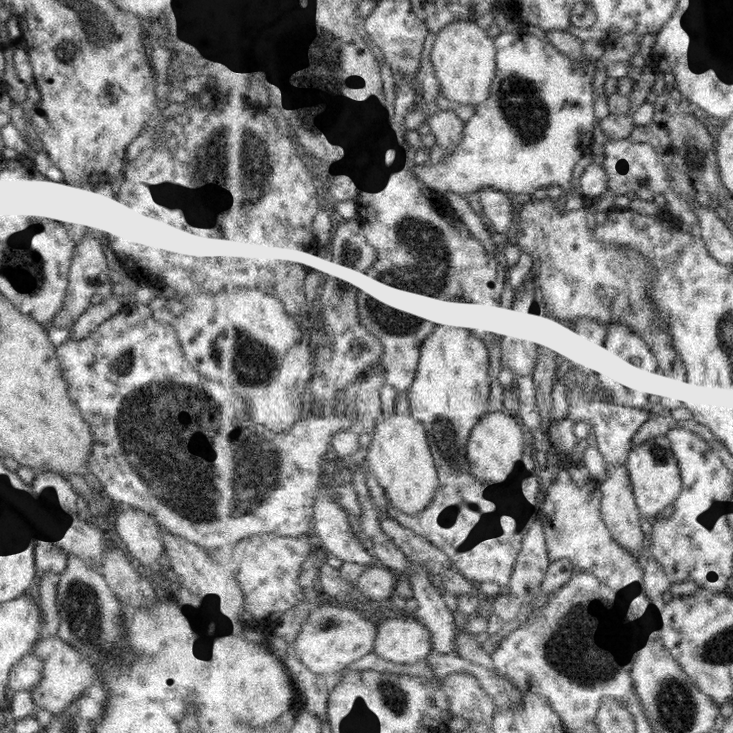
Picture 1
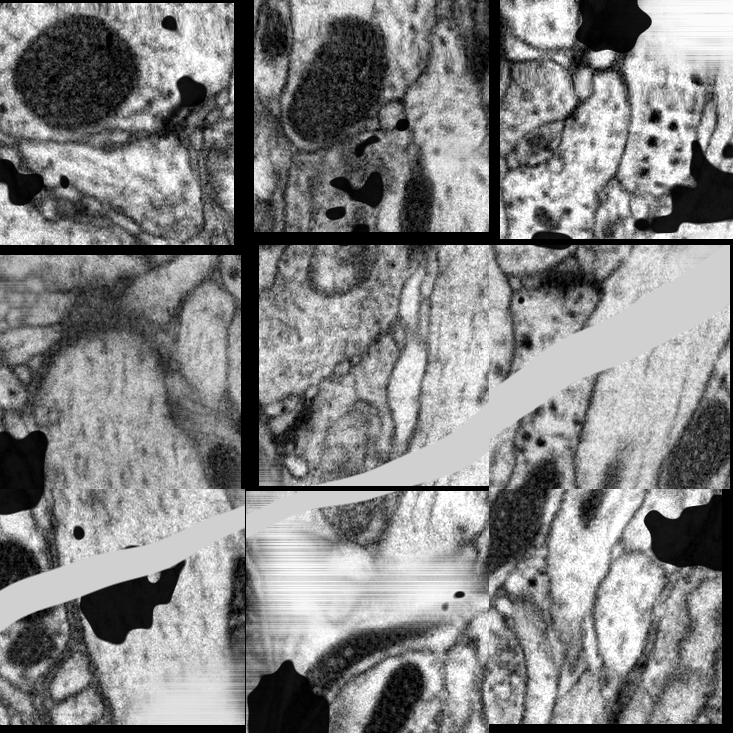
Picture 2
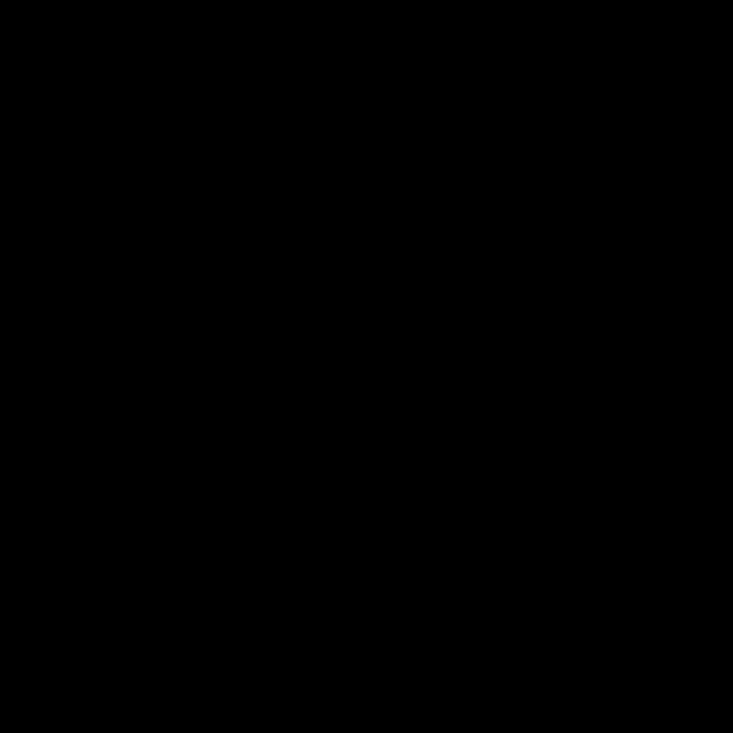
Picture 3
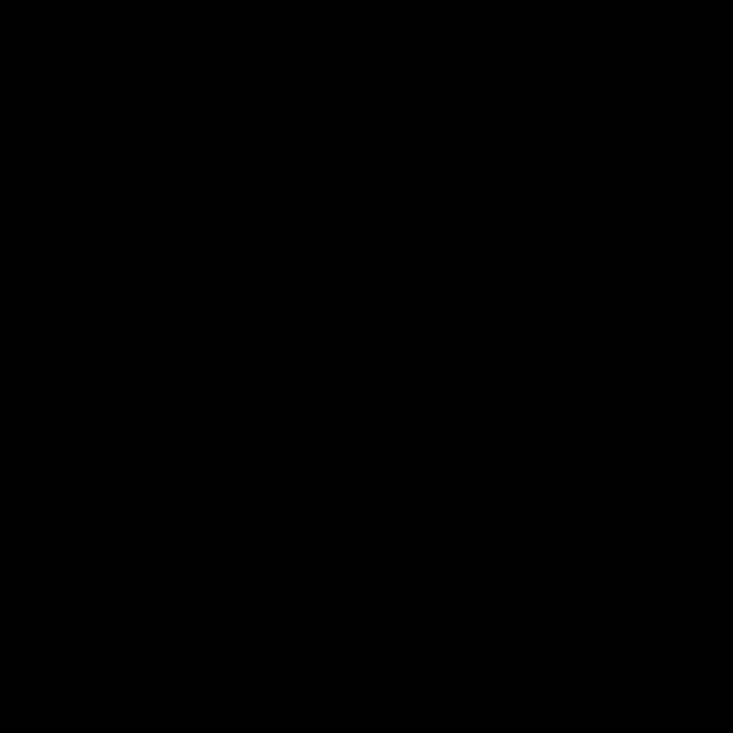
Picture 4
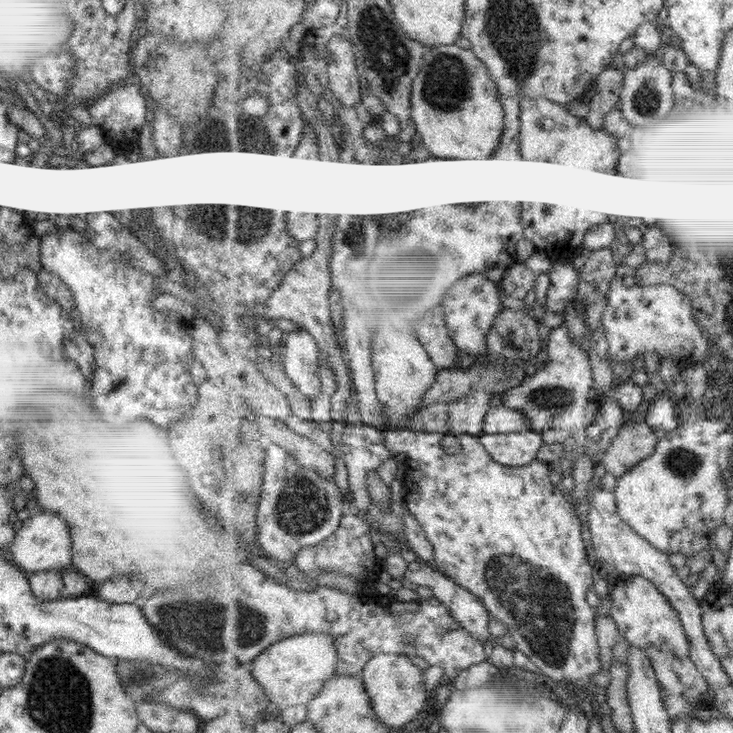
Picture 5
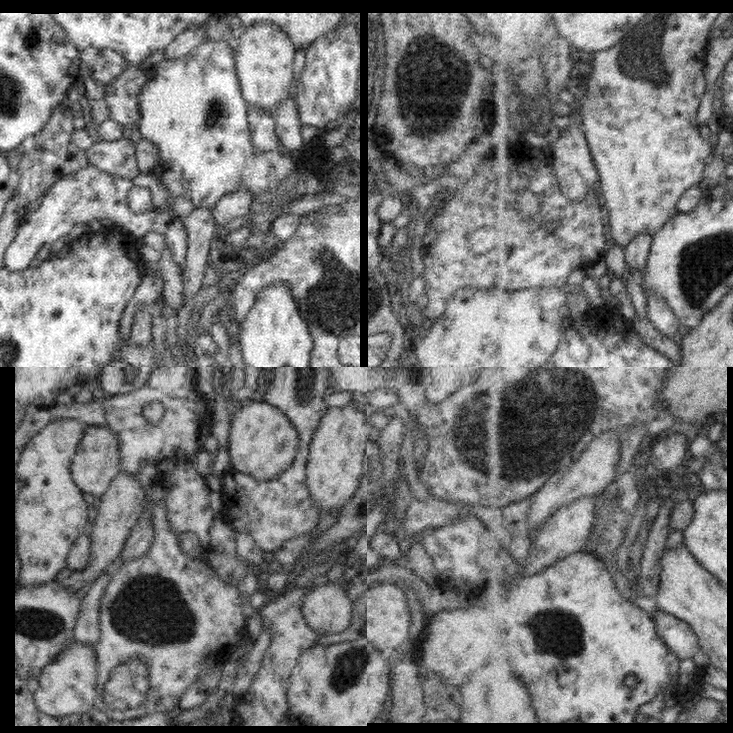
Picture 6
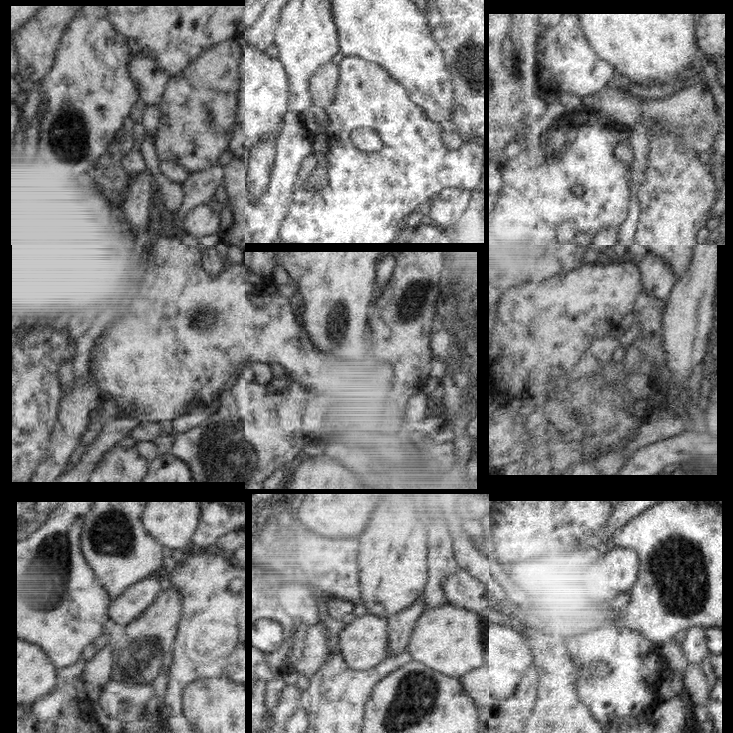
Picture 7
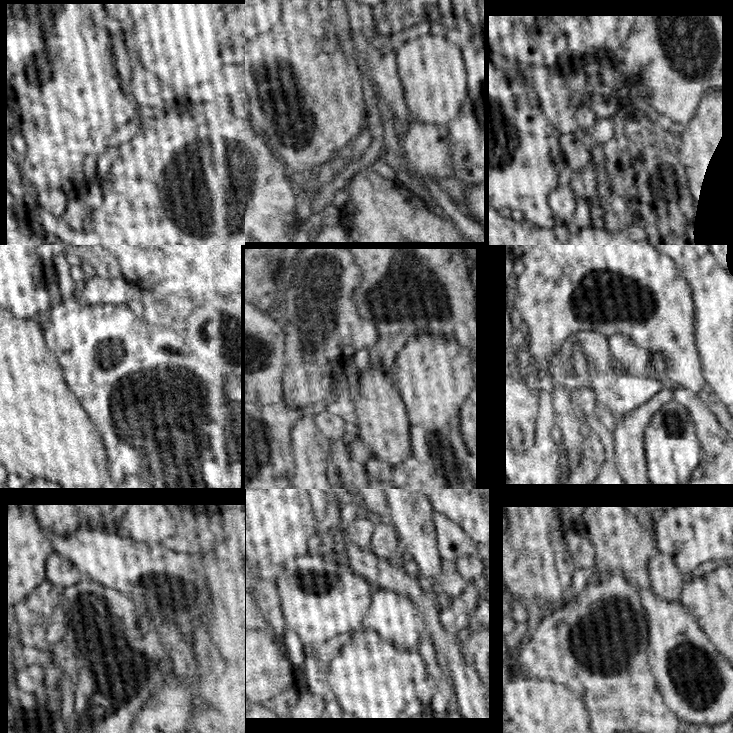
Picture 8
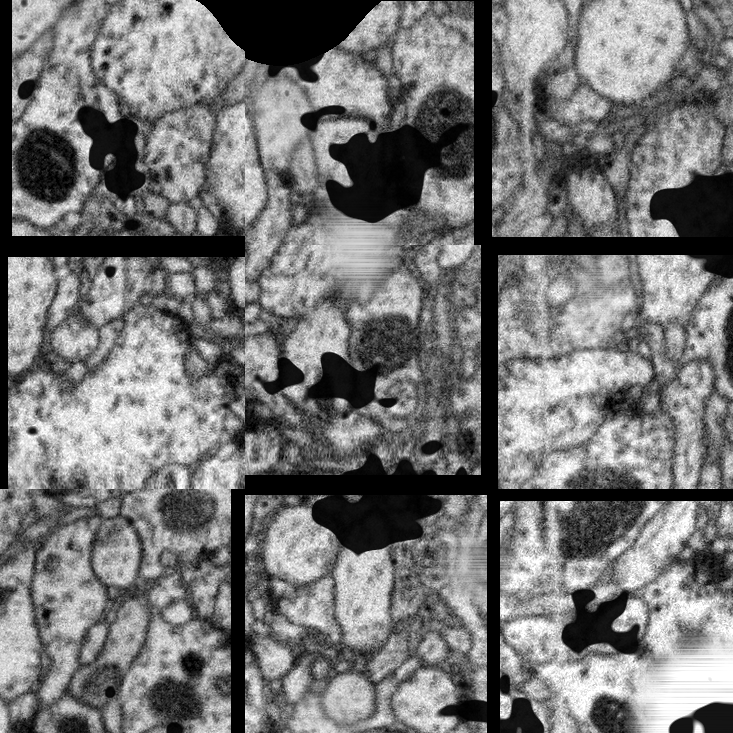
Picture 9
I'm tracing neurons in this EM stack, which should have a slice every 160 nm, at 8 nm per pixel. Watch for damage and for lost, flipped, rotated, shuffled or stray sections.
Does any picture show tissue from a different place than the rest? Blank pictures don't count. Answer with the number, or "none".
2

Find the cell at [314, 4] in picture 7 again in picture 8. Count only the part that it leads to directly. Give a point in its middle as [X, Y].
[433, 71]

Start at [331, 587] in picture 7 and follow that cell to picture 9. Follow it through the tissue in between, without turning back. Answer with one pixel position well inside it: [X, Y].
[311, 605]

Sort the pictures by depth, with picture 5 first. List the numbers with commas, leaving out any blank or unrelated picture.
5, 8, 1, 6, 9, 7

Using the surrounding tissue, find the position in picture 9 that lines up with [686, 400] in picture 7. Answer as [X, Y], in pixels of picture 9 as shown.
[695, 482]

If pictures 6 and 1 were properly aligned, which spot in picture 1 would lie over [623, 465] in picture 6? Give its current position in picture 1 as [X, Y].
[97, 492]

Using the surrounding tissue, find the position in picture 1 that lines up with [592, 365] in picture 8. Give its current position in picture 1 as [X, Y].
[584, 393]

